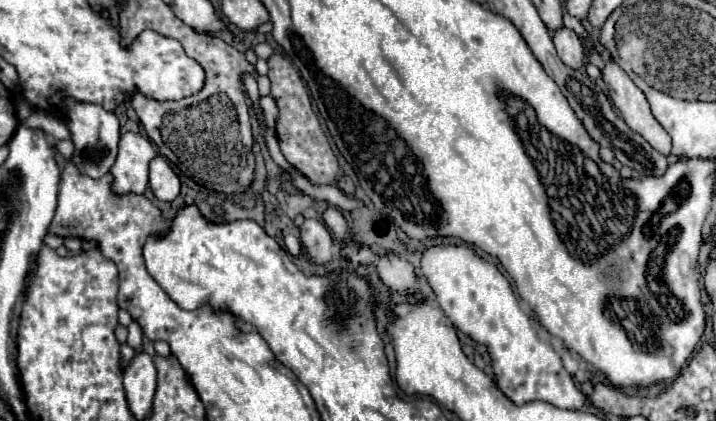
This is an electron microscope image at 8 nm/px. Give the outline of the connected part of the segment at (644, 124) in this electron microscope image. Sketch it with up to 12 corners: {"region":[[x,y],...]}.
{"region":[[612,58],[602,74],[624,122],[668,156],[670,136],[642,90]]}

